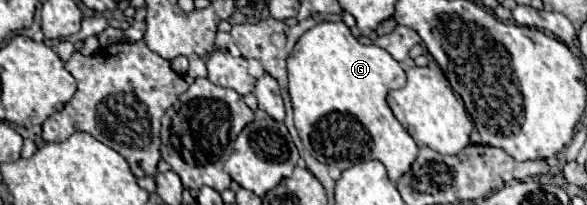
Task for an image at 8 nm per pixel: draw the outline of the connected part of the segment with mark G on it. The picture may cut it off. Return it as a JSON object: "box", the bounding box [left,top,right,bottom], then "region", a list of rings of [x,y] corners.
{"box":[288,22,418,184],"region":[[[318,22],[314,28],[304,32],[288,58],[288,90],[294,108],[294,124],[302,138],[304,148],[322,164],[346,170],[358,162],[380,160],[390,180],[396,184],[412,166],[418,154],[418,146],[412,136],[392,114],[386,94],[406,84],[406,72],[402,66],[378,46],[362,46],[344,22]]]}

